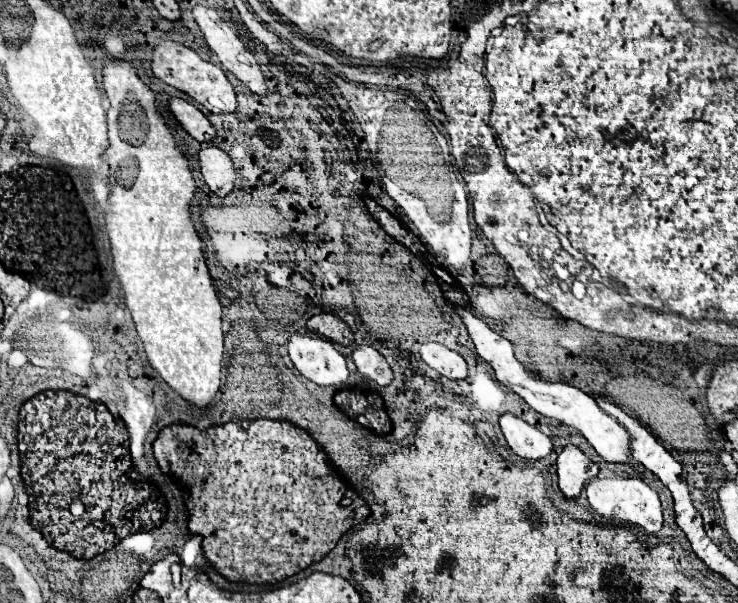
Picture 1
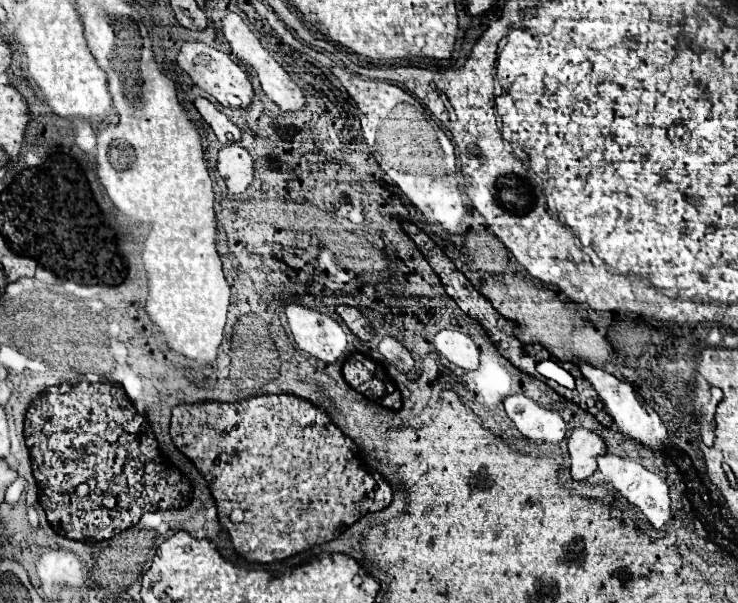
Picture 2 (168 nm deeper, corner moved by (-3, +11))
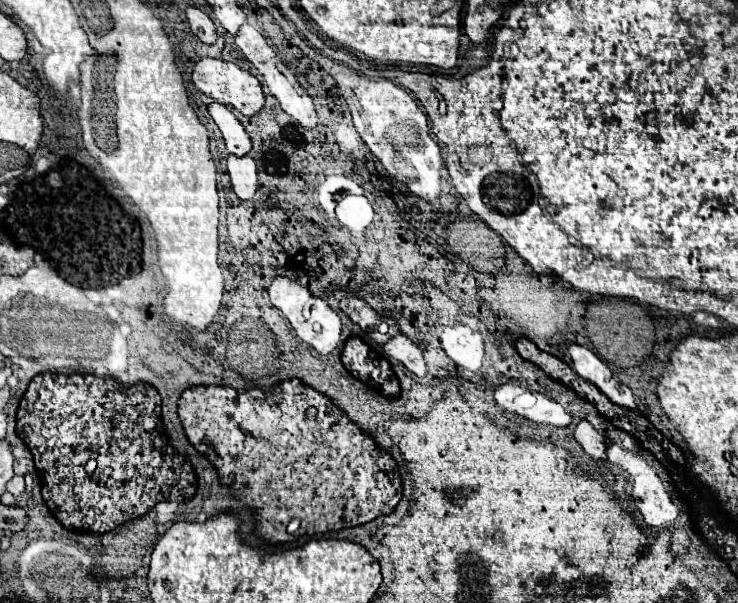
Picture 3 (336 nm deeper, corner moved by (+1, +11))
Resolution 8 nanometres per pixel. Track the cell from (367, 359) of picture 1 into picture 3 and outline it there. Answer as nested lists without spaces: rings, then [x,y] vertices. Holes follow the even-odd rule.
[[[396,335],[388,343],[382,345],[384,355],[400,361],[410,373],[422,377],[426,373],[426,363],[418,345],[414,345],[406,335]]]

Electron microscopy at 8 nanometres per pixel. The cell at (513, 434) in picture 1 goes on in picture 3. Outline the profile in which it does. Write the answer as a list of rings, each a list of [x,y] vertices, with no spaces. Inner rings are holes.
[[[500,385],[494,391],[494,399],[504,411],[532,423],[548,423],[552,427],[564,429],[572,421],[572,417],[556,401],[540,393],[530,393],[528,389],[516,385]]]

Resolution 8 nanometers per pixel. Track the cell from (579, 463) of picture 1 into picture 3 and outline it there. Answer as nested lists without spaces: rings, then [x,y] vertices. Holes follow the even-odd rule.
[[[580,421],[576,425],[576,431],[574,431],[574,439],[580,443],[580,447],[584,449],[586,455],[590,455],[592,459],[606,459],[606,447],[608,447],[608,441],[606,437],[602,437],[588,421]]]

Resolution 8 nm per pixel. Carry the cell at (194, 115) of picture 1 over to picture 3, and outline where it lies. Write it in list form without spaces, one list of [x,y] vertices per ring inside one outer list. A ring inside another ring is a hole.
[[[210,103],[208,105],[208,113],[214,119],[214,123],[218,125],[218,129],[220,129],[222,137],[224,137],[226,149],[230,153],[242,157],[242,155],[246,155],[252,149],[248,133],[244,131],[240,121],[232,115],[232,111],[228,107],[224,107],[220,103]]]

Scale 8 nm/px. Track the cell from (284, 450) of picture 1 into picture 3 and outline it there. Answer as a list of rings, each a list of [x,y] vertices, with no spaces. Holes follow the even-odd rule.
[[[298,379],[278,383],[270,393],[260,389],[238,393],[230,387],[190,387],[178,401],[178,417],[194,449],[216,467],[220,483],[230,487],[234,499],[252,509],[256,515],[254,533],[266,539],[266,543],[280,545],[294,541],[296,535],[286,533],[286,525],[292,519],[300,519],[300,537],[312,537],[390,515],[402,497],[402,481],[394,459],[358,429],[340,407]],[[308,407],[318,409],[316,419],[306,419]]]

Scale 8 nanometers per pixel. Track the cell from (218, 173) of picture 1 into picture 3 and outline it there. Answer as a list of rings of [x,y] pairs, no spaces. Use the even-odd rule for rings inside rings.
[[[250,155],[226,157],[228,175],[232,181],[232,189],[240,199],[252,199],[258,189],[258,177],[256,177],[256,163]]]

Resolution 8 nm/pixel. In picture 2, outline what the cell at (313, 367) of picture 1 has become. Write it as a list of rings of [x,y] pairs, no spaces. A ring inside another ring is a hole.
[[[300,301],[286,303],[286,317],[298,347],[324,363],[336,363],[346,355],[346,333],[330,315],[304,307]]]

